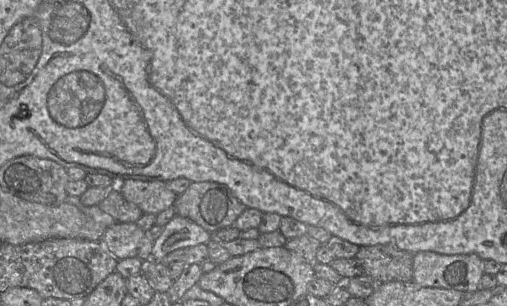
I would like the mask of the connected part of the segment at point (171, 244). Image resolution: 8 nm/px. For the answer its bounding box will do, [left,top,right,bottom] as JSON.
[152,215,212,261]

